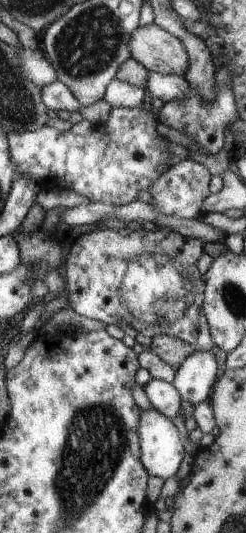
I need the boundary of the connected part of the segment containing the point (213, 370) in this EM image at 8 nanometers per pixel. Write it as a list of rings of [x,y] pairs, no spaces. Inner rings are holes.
[[[213,347],[207,352],[195,349],[179,366],[172,384],[183,402],[197,406],[211,397],[219,372],[219,364],[215,358],[216,349]]]

